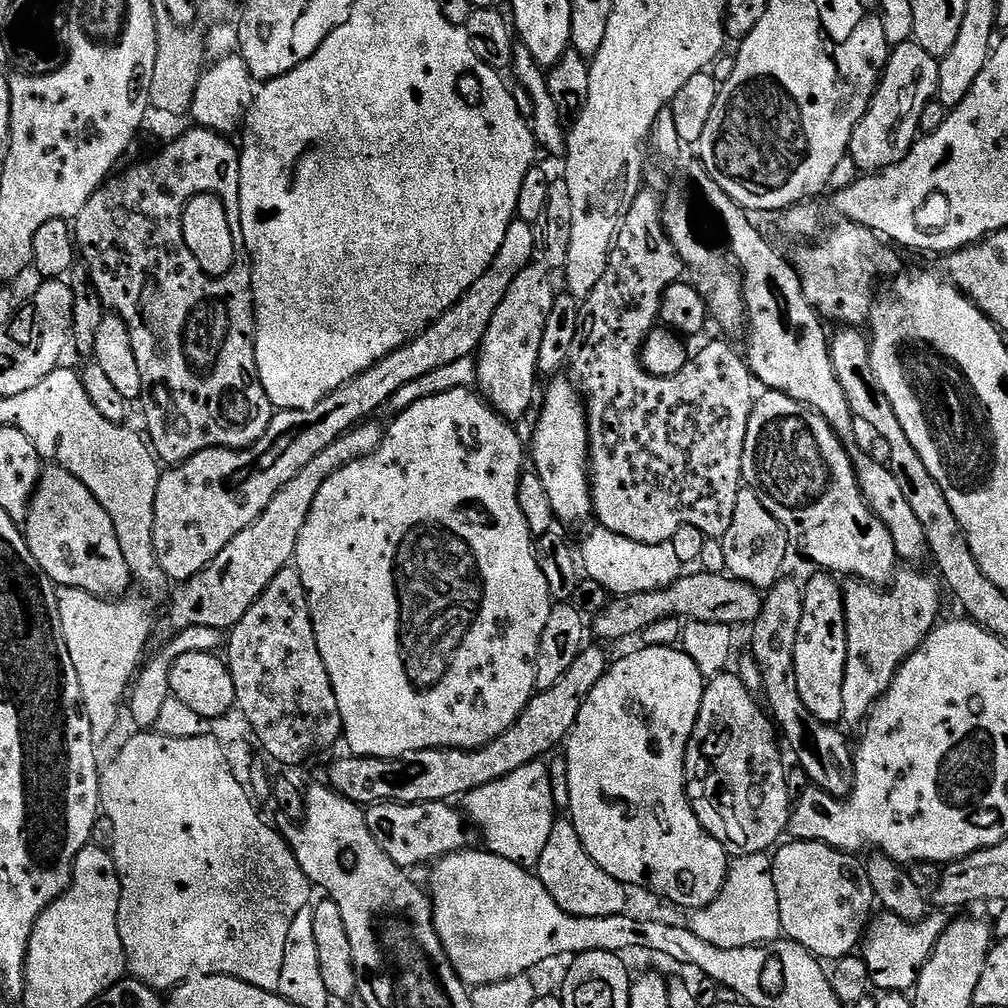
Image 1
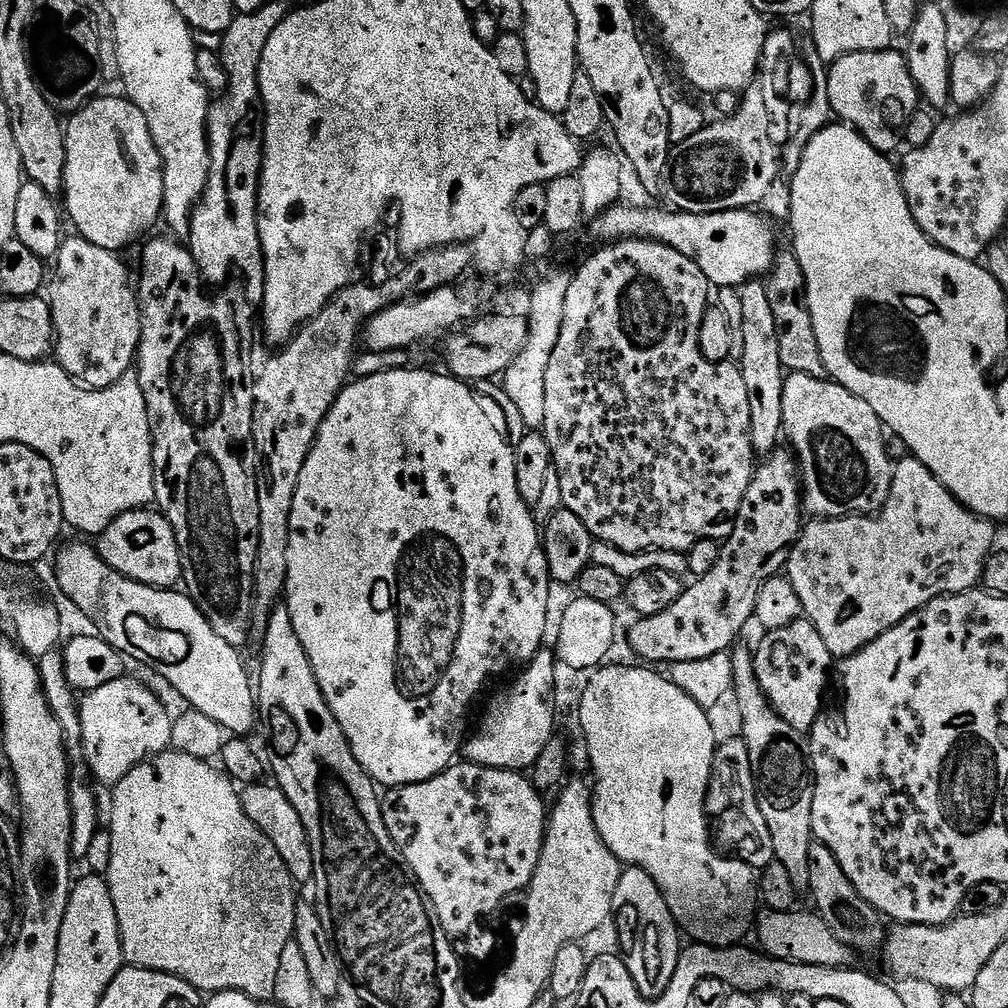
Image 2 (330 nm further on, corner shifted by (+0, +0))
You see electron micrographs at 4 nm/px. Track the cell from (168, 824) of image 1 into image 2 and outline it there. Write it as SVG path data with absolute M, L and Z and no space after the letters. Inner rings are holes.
M167 750L134 766L111 789L112 857L108 860L106 879L110 898L114 898L114 910L118 914L118 930L124 959L133 968L149 968L182 978L202 994L241 992L255 1000L272 1002L276 999L274 985L278 978L282 950L286 950L286 946L294 940L298 888L290 870L286 870L286 862L282 862L282 854L278 854L274 842L270 842L270 838L266 838L266 834L262 834L262 830L258 830L258 826L254 826L254 822L246 818L246 810L242 810L237 785L223 771L215 772L212 766L209 761L191 757L190 754Z

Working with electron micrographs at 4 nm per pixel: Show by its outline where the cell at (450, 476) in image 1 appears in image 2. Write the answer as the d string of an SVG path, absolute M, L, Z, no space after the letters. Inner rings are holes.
M388 368L385 372L372 372L369 376L362 377L361 380L353 379L345 384L334 402L334 406L326 414L320 427L320 433L316 435L316 441L312 444L310 454L302 466L302 474L298 478L298 490L294 494L294 510L290 510L290 554L288 555L288 577L284 583L284 596L290 614L290 622L294 622L298 642L302 642L302 650L306 650L306 658L310 658L314 678L318 678L318 686L322 690L334 718L338 718L338 726L342 726L342 734L346 734L354 758L373 782L388 788L400 788L404 784L426 782L438 773L452 767L454 761L461 755L466 737L470 732L468 715L472 712L472 703L483 694L484 687L491 680L496 680L499 676L506 675L507 672L515 673L517 670L523 669L545 647L544 635L548 632L548 603L552 600L552 588L554 589L552 575L548 573L544 541L541 529L538 527L537 517L530 505L522 498L522 494L518 492L518 477L514 474L516 449L513 442L502 431L501 425L499 423L496 425L484 413L483 406L478 402L480 400L477 393L465 381L441 372L431 372L428 368Z

